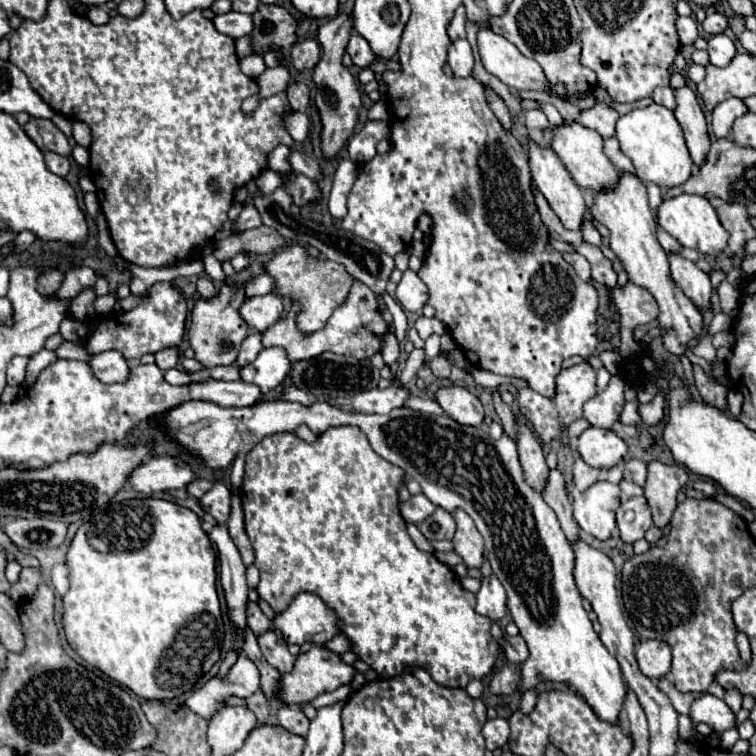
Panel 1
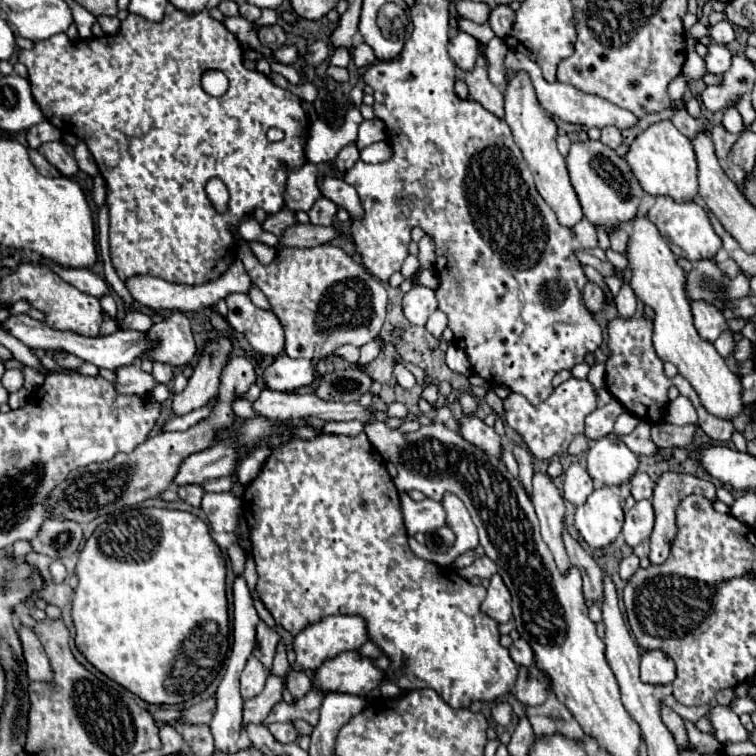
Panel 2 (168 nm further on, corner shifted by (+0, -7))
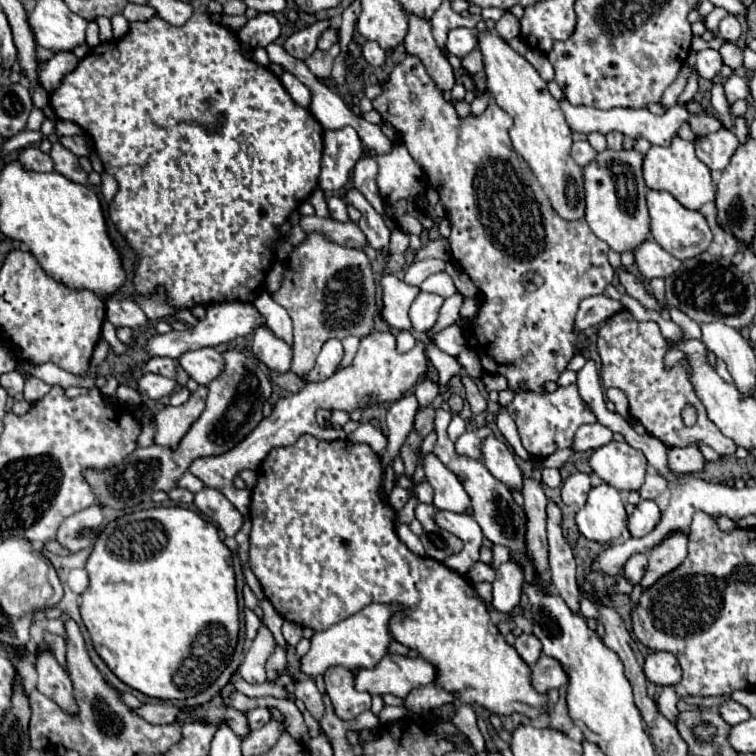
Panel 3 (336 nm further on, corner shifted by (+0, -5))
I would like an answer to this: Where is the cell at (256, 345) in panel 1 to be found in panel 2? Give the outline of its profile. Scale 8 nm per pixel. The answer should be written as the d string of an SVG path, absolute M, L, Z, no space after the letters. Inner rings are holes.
M233 356L221 374L221 386L219 386L219 404L213 408L211 416L195 426L191 426L187 432L161 432L143 444L135 448L133 452L117 454L113 460L103 464L91 464L87 468L75 470L63 480L63 484L57 484L47 496L47 512L53 514L55 520L75 520L79 524L87 524L95 520L97 516L111 514L119 508L139 504L147 498L153 498L167 490L179 470L179 464L183 458L187 458L193 452L205 450L213 444L215 432L221 428L229 428L233 424L233 410L231 402L245 392L255 382L255 368L247 356Z

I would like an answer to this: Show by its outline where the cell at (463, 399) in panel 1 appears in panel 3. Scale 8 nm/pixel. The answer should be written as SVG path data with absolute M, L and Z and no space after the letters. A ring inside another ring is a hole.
M489 436L483 442L483 464L495 478L499 478L499 482L511 490L523 488L523 474L515 462L515 454L505 442L497 440L495 436Z

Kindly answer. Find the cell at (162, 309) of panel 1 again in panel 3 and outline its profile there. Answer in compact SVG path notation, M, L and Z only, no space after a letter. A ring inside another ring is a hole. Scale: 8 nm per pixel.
M201 348L193 352L185 352L179 358L183 370L199 384L209 386L223 372L223 356L215 348Z

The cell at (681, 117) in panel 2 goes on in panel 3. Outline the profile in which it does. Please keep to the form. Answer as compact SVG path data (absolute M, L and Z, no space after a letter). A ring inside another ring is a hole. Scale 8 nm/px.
M721 128L717 130L717 134L709 134L703 140L695 142L697 158L711 170L723 170L737 148L739 148L739 140L727 128Z

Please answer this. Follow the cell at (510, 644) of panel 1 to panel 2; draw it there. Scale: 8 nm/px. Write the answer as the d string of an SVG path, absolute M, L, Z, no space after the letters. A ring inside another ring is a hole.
M523 638L513 642L509 652L511 652L511 658L515 664L519 664L519 666L531 666L533 664L533 650Z

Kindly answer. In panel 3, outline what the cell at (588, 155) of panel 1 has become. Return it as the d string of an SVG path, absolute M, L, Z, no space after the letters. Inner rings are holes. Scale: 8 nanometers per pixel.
M605 150L597 156L595 162L583 168L585 176L585 200L587 200L587 212L585 220L591 226L593 234L609 244L611 250L623 254L623 252L635 252L645 240L649 230L649 214L645 206L645 194L649 192L643 172L643 154L637 150Z

